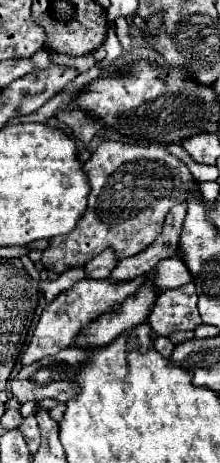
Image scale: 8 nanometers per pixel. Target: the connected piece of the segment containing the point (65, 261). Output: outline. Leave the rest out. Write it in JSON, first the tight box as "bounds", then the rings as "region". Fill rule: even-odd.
{"bounds":[41,140,193,272],"region":[[[105,140],[85,162],[85,172],[91,184],[87,212],[73,232],[49,240],[41,256],[41,264],[49,272],[81,268],[105,248],[113,248],[119,260],[143,252],[159,236],[163,220],[177,198],[185,200],[187,190],[193,188],[187,166],[159,144],[139,146]]]}

